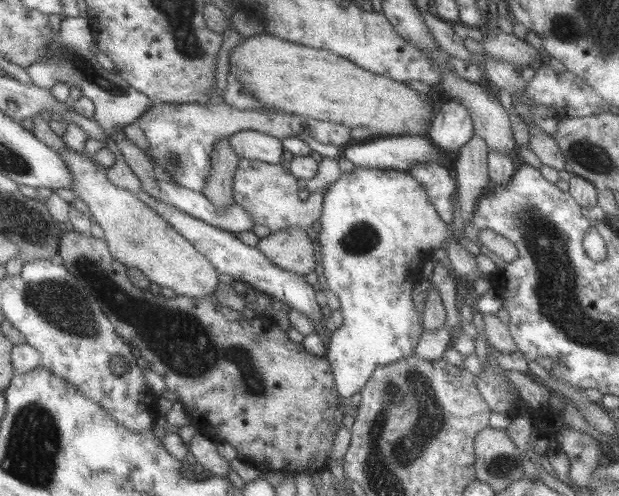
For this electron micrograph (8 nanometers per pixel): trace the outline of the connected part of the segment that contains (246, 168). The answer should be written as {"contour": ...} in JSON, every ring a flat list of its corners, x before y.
{"contour":[[243,158,239,162,233,181,233,198,236,204,242,206,242,209,245,209,248,213,251,213,250,217,254,223,266,225,273,234,290,227,299,227,305,230,308,227,312,227,312,223,316,223,319,220,321,216,320,209,324,201,324,192,317,192,315,195,311,195,309,199,302,201,299,198,297,178,288,172,282,164,274,165,264,161,246,160]]}

